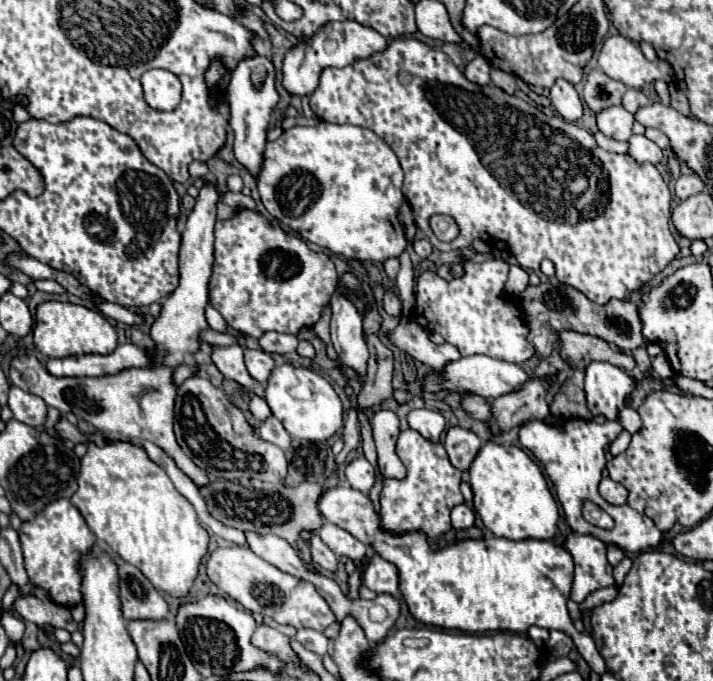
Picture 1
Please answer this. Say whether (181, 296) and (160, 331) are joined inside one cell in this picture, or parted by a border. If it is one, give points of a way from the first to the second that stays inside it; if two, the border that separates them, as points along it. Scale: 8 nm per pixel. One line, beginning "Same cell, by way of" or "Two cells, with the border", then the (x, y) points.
Same cell, by way of (170, 314)

